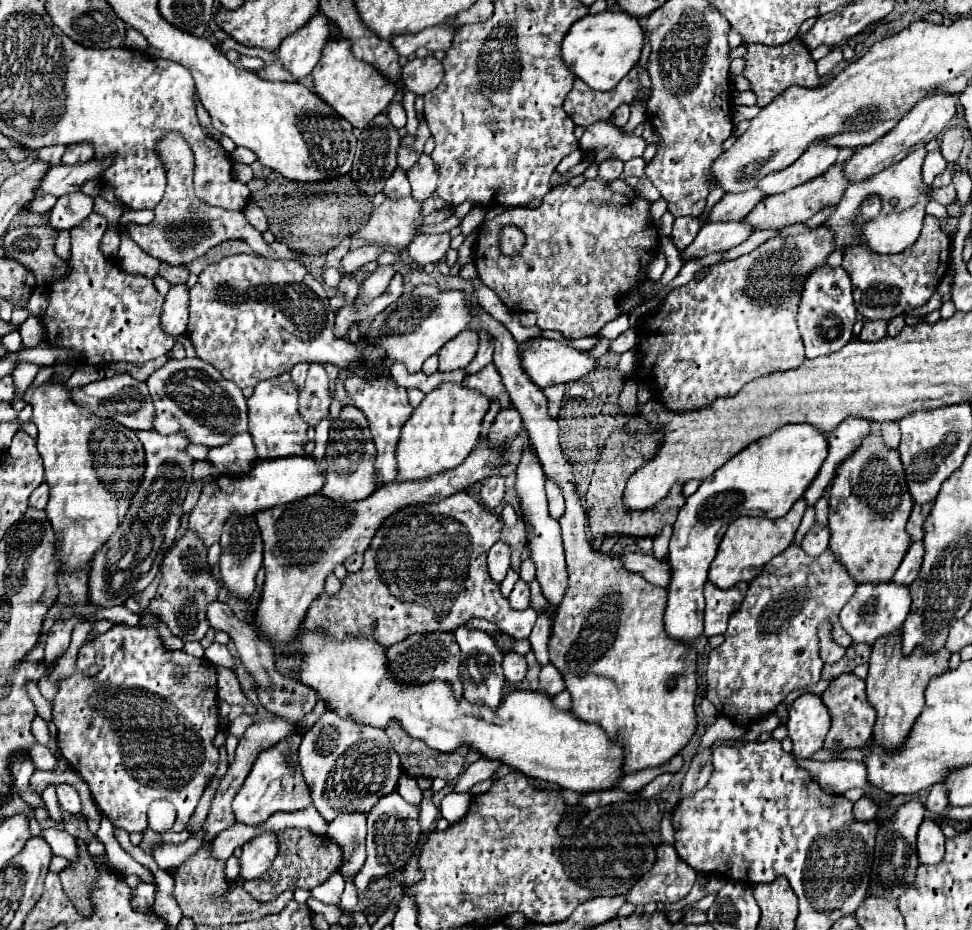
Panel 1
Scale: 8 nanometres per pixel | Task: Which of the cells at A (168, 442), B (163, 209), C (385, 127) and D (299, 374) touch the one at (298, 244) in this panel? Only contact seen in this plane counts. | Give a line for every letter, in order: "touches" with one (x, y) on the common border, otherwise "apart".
A: apart
B: touches (287, 247)
C: touches (358, 186)
D: apart

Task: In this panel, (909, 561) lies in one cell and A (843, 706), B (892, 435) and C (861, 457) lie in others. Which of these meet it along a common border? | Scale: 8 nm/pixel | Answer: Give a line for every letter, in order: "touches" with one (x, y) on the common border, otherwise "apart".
A: apart
B: apart
C: touches (901, 560)

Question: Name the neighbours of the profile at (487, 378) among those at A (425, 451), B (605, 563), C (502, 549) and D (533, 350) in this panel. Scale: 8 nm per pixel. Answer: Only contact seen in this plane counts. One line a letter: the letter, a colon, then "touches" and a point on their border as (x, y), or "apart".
A: touches (476, 390)
B: touches (503, 384)
C: apart
D: apart

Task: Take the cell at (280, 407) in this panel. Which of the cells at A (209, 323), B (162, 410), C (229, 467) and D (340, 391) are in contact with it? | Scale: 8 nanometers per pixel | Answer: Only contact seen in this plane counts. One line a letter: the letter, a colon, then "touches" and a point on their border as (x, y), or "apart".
A: touches (265, 378)
B: touches (247, 414)
C: touches (253, 444)
D: apart

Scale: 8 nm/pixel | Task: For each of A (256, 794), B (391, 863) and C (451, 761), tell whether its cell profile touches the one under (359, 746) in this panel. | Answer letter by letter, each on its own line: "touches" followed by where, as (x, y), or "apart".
A: touches (304, 780)
B: touches (380, 798)
C: touches (394, 749)

